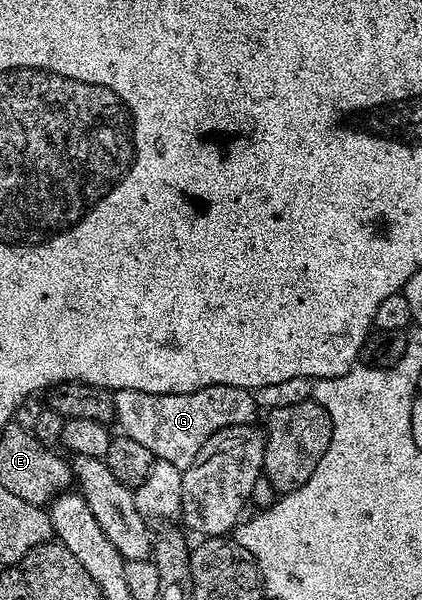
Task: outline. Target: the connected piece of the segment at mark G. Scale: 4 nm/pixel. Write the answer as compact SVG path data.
M212 385L204 389L196 389L192 393L176 393L175 395L157 395L156 393L140 393L136 389L124 389L113 392L114 417L121 434L132 437L132 441L140 441L144 449L153 453L155 459L168 461L176 465L176 469L186 471L196 461L196 453L216 433L225 427L253 424L254 414L260 408L254 403L254 396L247 388L236 385Z

